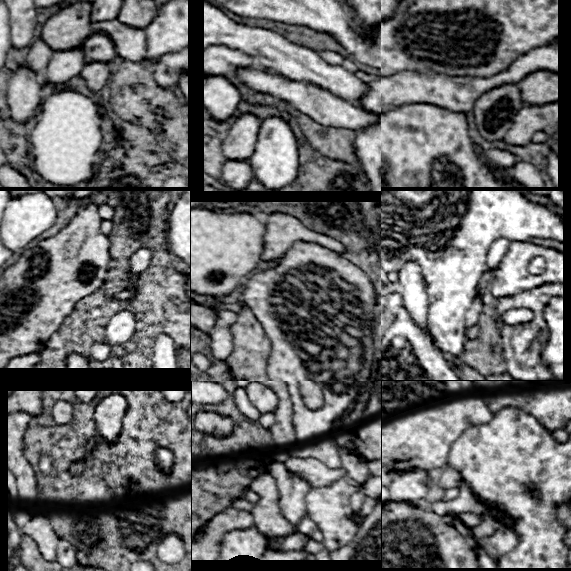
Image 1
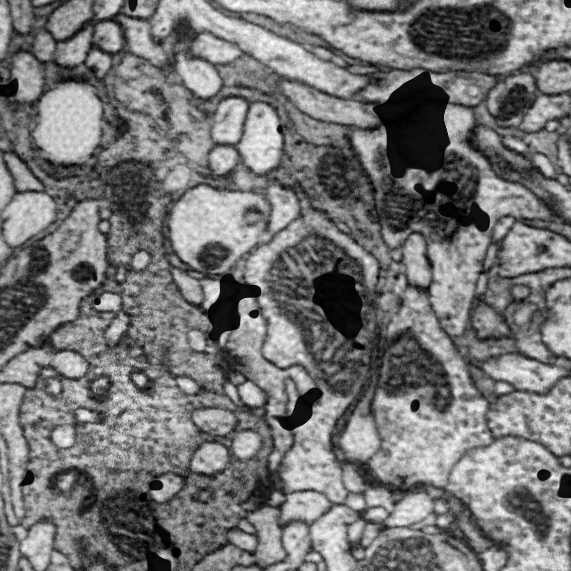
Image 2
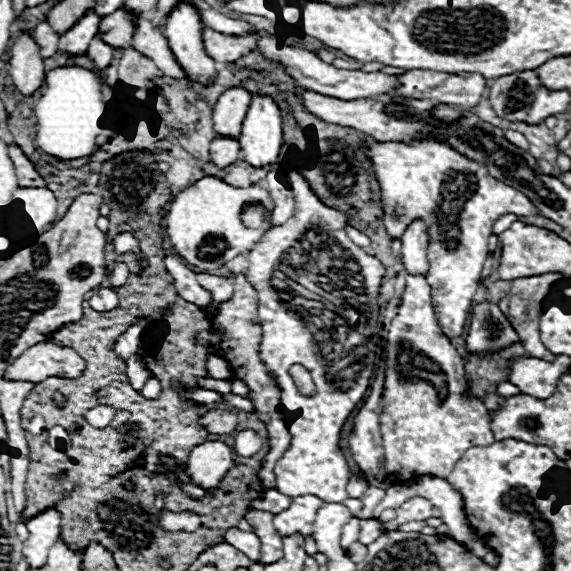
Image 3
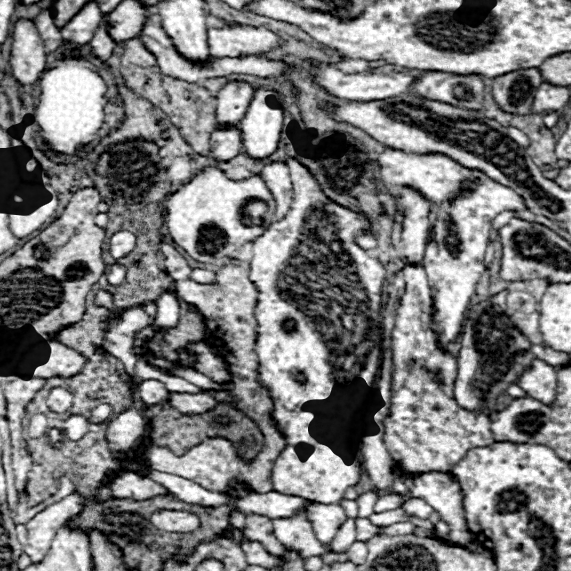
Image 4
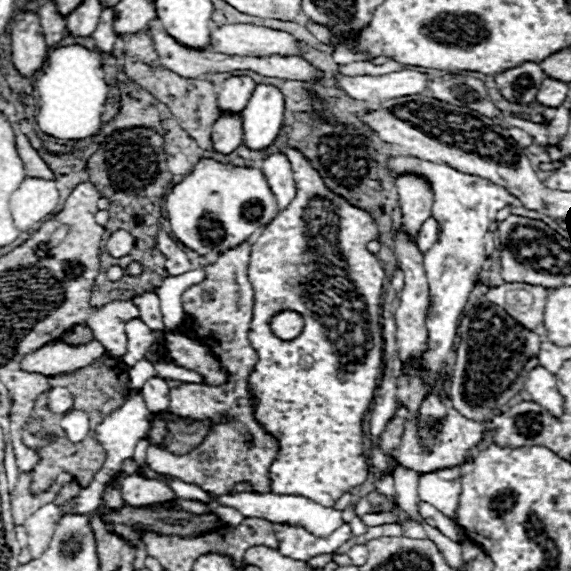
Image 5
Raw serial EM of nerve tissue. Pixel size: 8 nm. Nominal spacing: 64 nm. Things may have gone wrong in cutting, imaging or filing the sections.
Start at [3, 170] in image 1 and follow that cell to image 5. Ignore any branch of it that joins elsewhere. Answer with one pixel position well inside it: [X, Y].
[34, 166]

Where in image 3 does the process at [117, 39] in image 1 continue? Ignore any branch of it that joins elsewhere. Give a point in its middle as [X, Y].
[152, 42]

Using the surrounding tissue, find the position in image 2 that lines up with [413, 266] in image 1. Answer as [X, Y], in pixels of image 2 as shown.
[418, 249]

